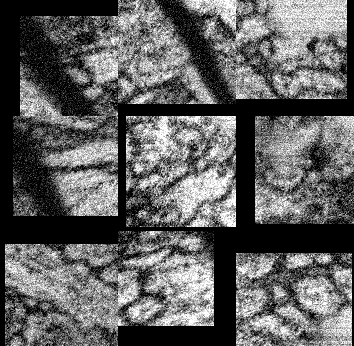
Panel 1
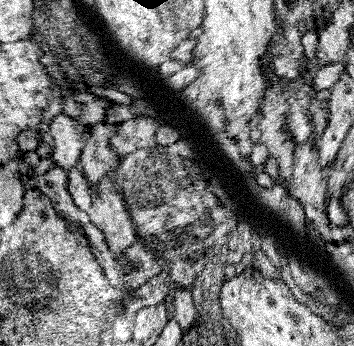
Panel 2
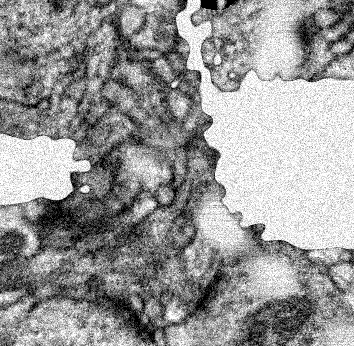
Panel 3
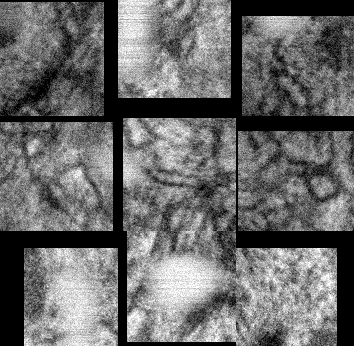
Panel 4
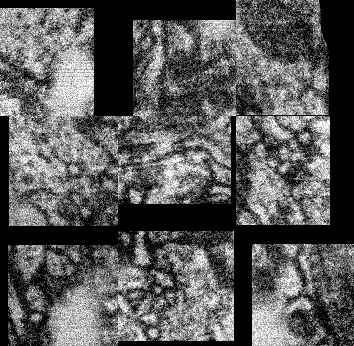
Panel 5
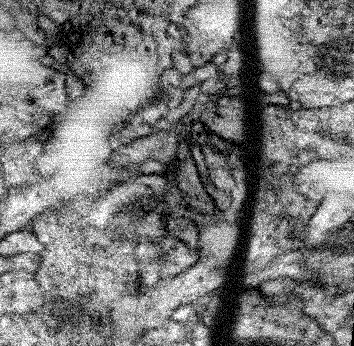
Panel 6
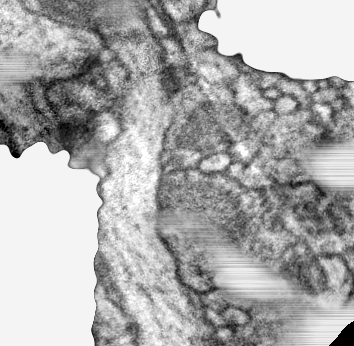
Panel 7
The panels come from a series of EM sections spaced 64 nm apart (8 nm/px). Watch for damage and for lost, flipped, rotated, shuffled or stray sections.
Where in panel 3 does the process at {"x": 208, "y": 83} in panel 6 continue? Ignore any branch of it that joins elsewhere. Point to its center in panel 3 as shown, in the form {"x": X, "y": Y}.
{"x": 177, "y": 100}

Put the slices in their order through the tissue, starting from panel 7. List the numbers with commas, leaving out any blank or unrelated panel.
7, 1, 2, 5, 3, 4, 6

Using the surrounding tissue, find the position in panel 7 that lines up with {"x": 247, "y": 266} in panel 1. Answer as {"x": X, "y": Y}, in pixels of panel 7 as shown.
{"x": 166, "y": 55}

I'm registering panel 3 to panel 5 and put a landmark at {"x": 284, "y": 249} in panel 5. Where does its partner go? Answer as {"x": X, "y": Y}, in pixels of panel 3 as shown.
{"x": 86, "y": 237}

